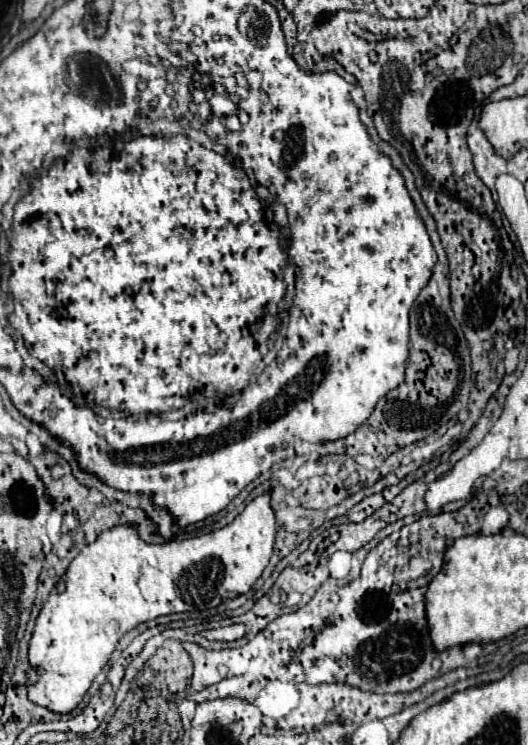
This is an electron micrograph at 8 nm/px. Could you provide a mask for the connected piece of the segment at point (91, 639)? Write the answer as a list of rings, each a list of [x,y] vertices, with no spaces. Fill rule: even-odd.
[[[269,492],[257,496],[255,500],[251,500],[245,510],[231,522],[227,524],[225,528],[221,530],[215,530],[215,532],[209,532],[209,534],[203,534],[203,536],[195,536],[195,538],[189,538],[189,540],[171,540],[171,542],[165,542],[165,544],[159,544],[159,546],[153,546],[153,544],[145,544],[137,532],[133,530],[133,526],[115,526],[111,530],[105,530],[103,534],[99,534],[99,538],[93,542],[93,544],[87,544],[79,554],[77,558],[69,564],[67,572],[63,574],[63,578],[59,580],[59,584],[51,590],[47,602],[43,604],[37,620],[35,620],[35,628],[33,628],[33,636],[29,640],[29,672],[27,672],[27,690],[29,690],[29,700],[37,706],[43,706],[51,712],[57,712],[57,714],[67,714],[71,712],[73,708],[77,708],[77,704],[83,700],[85,692],[89,690],[91,682],[95,680],[95,676],[103,670],[103,666],[107,664],[109,656],[113,654],[117,642],[129,632],[133,630],[135,626],[147,622],[147,620],[153,620],[153,618],[159,618],[159,616],[165,616],[165,614],[173,614],[173,612],[201,612],[201,610],[207,610],[207,608],[213,608],[213,606],[219,606],[221,602],[225,600],[233,600],[235,596],[239,594],[245,594],[255,582],[257,578],[261,576],[261,572],[265,570],[265,566],[269,564],[269,558],[271,558],[271,552],[273,552],[273,540],[275,540],[275,532],[277,532],[277,526],[275,526],[275,516],[273,516],[273,510],[271,510],[271,504],[269,504]]]

